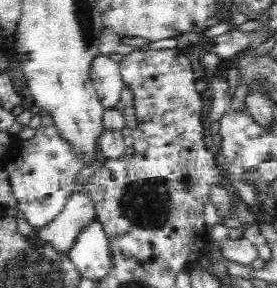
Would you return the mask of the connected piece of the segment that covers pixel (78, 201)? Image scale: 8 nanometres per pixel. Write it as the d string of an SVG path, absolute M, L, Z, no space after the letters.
M78 188L68 197L61 213L54 220L44 229L35 231L35 237L49 242L59 254L68 256L77 236L93 220L95 220L93 204L89 202L89 198L85 198L85 192Z

